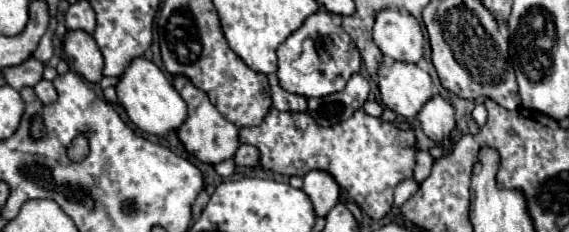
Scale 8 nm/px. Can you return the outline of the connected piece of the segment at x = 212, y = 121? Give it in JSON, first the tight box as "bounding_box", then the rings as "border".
{"bounding_box":[173,76,239,164],"border":[[[175,76],[173,86],[177,88],[181,98],[189,106],[189,116],[187,116],[185,124],[179,128],[179,138],[181,138],[183,146],[187,148],[187,152],[191,152],[197,160],[201,160],[205,164],[217,164],[217,162],[233,158],[233,154],[237,152],[237,146],[239,146],[239,128],[235,124],[231,124],[229,120],[225,120],[219,114],[219,110],[209,102],[207,94],[203,90],[195,88],[187,78]]]}

